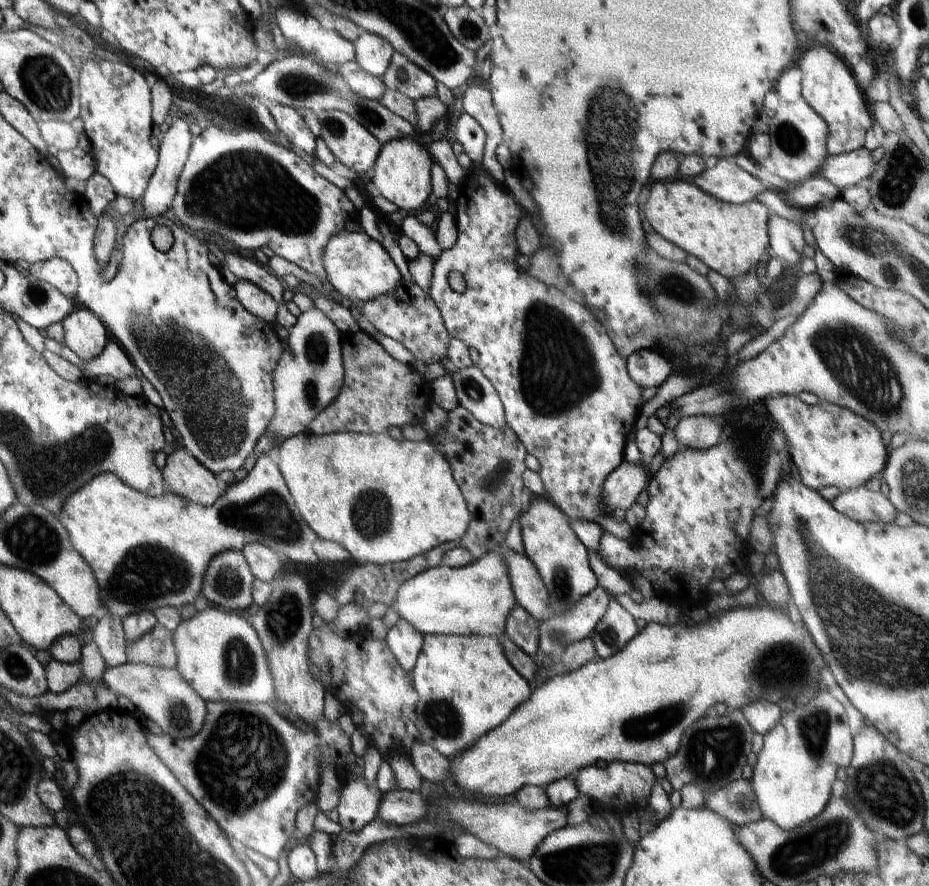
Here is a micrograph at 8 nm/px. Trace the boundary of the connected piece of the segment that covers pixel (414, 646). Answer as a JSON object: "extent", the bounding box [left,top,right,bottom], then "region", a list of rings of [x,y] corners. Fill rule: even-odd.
{"extent":[385,619,423,675],"region":[[[401,619],[388,630],[385,642],[400,668],[411,675],[422,649],[423,636],[420,632]]]}

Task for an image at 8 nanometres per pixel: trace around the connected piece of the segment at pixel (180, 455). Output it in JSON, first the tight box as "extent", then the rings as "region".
{"extent":[161,448,221,507],"region":[[[184,448],[168,455],[161,474],[166,491],[194,504],[210,507],[221,496],[219,478],[208,472]]]}

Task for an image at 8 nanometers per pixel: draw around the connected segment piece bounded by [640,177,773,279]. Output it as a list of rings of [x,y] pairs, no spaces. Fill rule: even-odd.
[[[681,177],[654,182],[640,210],[662,238],[728,279],[752,272],[769,248],[768,220],[773,211],[768,206],[755,201],[746,204],[723,202]]]

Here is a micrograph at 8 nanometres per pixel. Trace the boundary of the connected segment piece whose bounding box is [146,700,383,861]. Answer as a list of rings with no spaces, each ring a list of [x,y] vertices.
[[[218,700],[206,702],[207,716],[204,727],[197,736],[175,738],[170,734],[151,734],[146,732],[148,746],[156,756],[172,770],[176,779],[196,798],[197,802],[216,820],[220,829],[230,838],[242,842],[243,846],[277,861],[286,843],[297,835],[294,824],[298,810],[304,804],[316,804],[318,786],[320,786],[320,766],[322,762],[330,764],[342,784],[338,798],[339,824],[344,830],[360,831],[378,816],[378,808],[383,793],[377,784],[368,784],[364,776],[351,778],[347,767],[347,757],[352,752],[350,737],[340,728],[338,720],[327,720],[322,714],[316,724],[308,724],[308,730],[299,730],[287,718],[273,711],[270,704],[248,703],[236,704]]]

